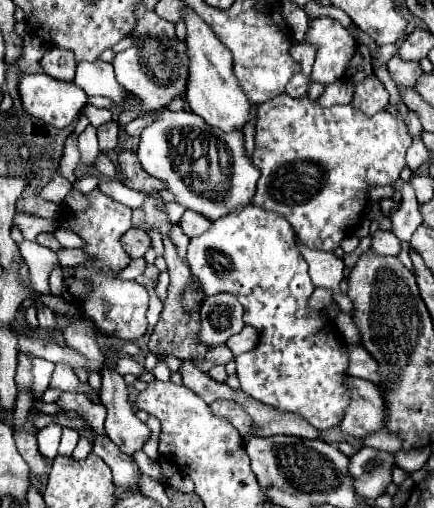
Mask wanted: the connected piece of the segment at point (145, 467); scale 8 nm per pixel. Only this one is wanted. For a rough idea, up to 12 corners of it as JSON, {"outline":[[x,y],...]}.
{"outline":[[143,451],[131,455],[143,473],[161,481],[159,463],[151,461]]}

